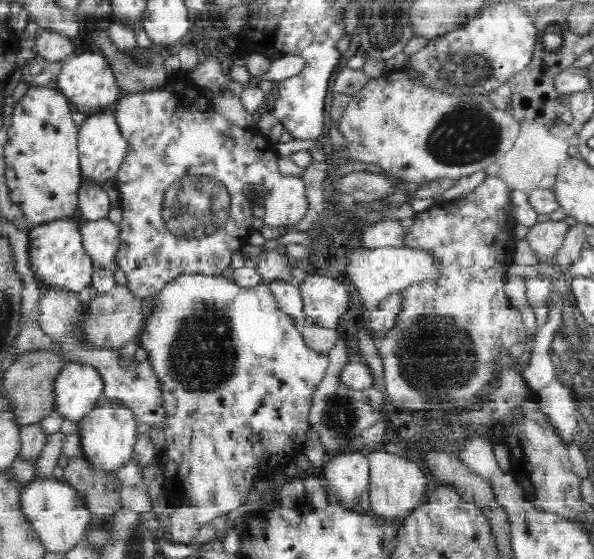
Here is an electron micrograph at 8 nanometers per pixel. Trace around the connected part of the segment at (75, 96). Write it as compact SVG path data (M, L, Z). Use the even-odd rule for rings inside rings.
M93 50L64 58L63 68L57 78L57 87L69 99L71 105L75 106L75 111L87 117L111 110L111 106L123 96L108 60L103 53Z

